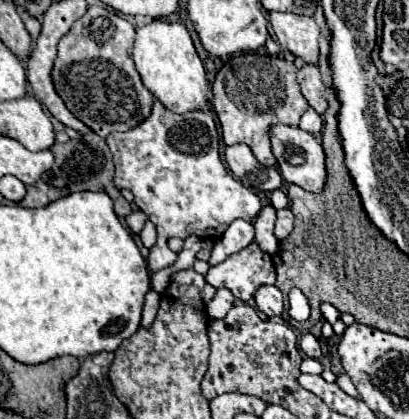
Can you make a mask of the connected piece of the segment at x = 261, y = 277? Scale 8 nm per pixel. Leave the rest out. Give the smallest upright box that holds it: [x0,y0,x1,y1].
[206,242,276,302]

